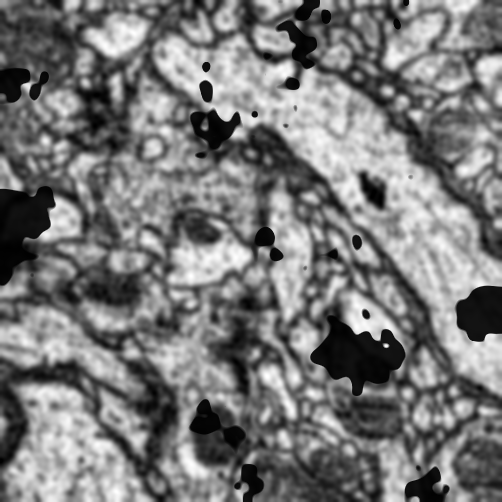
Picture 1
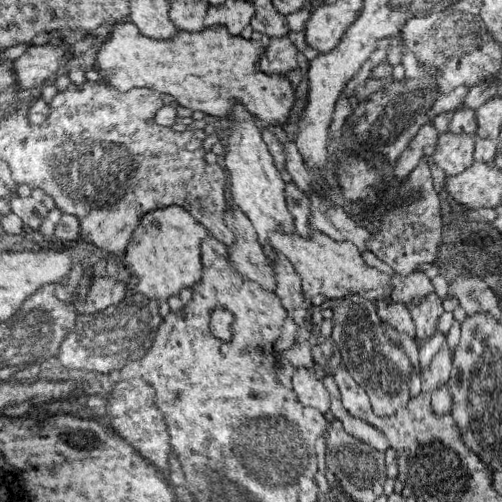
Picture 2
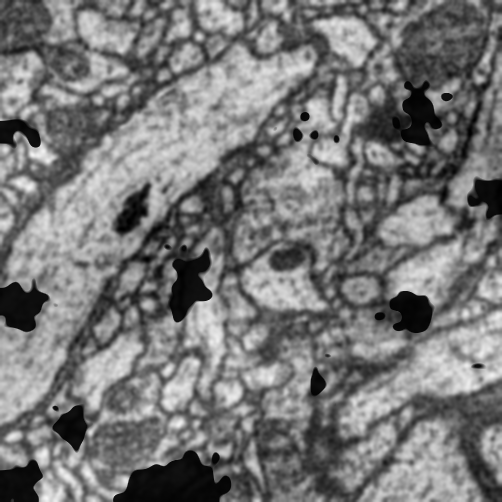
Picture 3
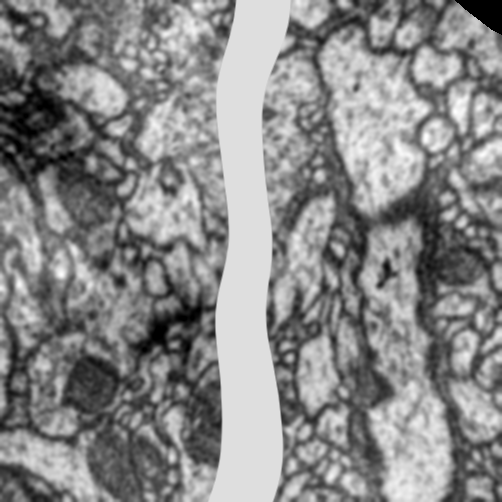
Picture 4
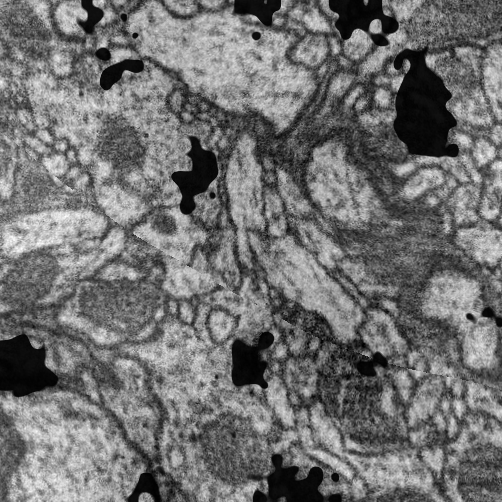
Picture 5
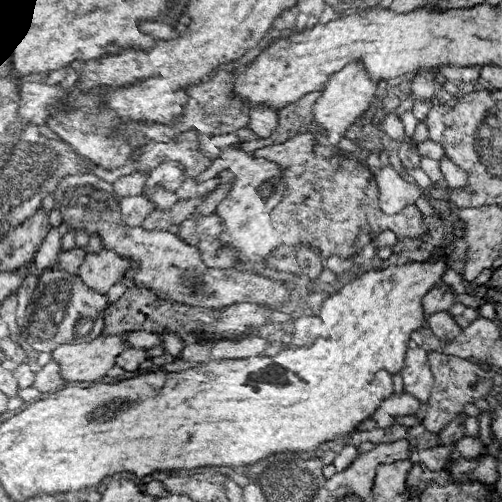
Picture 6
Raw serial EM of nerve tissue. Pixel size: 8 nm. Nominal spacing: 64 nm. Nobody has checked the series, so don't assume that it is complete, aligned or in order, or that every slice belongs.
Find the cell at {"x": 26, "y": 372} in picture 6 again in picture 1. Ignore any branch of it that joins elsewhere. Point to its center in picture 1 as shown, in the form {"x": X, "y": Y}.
{"x": 465, "y": 408}

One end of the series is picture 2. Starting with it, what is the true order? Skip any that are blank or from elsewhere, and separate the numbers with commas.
2, 5, 4, 1, 3, 6

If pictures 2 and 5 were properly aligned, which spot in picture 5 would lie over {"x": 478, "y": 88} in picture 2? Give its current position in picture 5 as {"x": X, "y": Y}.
{"x": 477, "y": 144}

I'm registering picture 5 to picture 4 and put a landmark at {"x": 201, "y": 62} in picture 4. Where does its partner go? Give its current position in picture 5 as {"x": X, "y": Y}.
{"x": 97, "y": 113}

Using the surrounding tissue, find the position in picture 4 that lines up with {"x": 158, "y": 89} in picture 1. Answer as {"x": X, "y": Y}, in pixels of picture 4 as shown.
{"x": 310, "y": 79}

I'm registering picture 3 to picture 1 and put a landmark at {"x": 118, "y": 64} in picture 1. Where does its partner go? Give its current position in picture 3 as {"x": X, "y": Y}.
{"x": 358, "y": 65}

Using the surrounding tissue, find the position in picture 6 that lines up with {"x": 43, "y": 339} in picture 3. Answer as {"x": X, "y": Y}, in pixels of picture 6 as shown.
{"x": 113, "y": 408}

